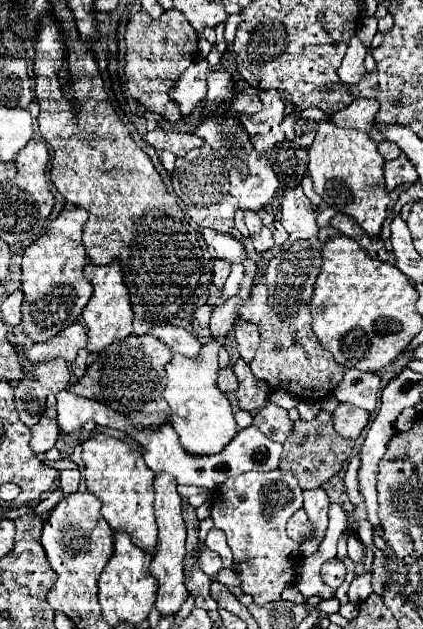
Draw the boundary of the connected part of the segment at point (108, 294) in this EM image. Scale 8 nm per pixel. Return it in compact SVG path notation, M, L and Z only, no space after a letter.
M117 261L109 263L109 265L93 265L87 263L83 269L85 277L91 281L93 285L93 297L89 299L89 303L83 309L83 321L87 327L87 351L97 353L103 351L107 345L111 345L117 339L125 339L131 335L131 319L133 319L133 309L131 309L131 297L129 291L125 289L125 281L123 281L123 273Z

